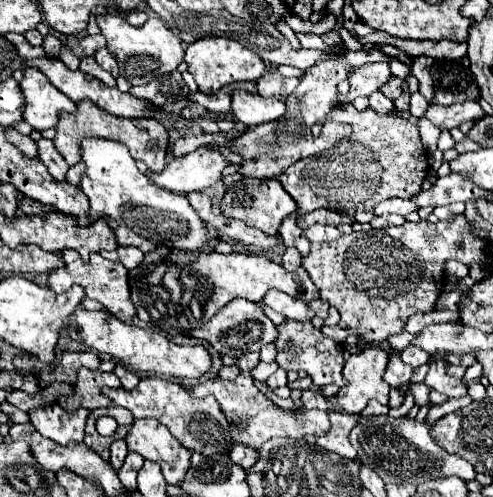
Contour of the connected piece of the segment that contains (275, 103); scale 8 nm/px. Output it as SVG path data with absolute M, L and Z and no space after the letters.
M235 89L231 95L231 109L243 125L253 127L283 117L285 103L279 99L265 99L257 93Z

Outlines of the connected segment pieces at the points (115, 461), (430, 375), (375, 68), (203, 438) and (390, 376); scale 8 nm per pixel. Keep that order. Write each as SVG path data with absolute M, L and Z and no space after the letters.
M123 439L113 441L109 463L111 463L111 467L113 467L115 471L119 471L119 469L121 469L121 465L123 465L123 461L125 461L127 453L129 453L129 451L127 451L127 445L125 445L125 441L123 441Z
M437 357L431 365L429 365L429 371L427 371L427 377L425 377L425 385L447 395L447 397L463 397L465 395L465 385L463 381L459 379L453 379L449 377L447 373L447 361L443 357Z
M369 63L359 69L353 69L347 79L351 85L347 101L353 101L355 97L369 97L389 79L391 79L389 63Z
M143 377L131 391L103 387L101 393L107 395L115 405L129 409L135 419L155 417L187 449L193 449L205 455L217 455L217 453L227 453L231 447L229 421L221 413L217 401L213 401L213 397L209 395L205 399L195 399L181 385L159 377Z
M391 355L387 369L385 369L385 375L383 375L383 381L391 387L399 387L403 383L409 383L411 373L413 373L413 367L405 365L399 355Z

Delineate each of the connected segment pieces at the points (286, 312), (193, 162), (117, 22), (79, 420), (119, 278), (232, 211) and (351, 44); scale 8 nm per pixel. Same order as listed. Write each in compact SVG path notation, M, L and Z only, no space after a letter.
M269 289L269 291L265 293L263 301L265 301L271 309L279 311L279 313L281 313L283 317L287 317L287 319L311 321L311 317L315 315L313 309L311 309L305 301L295 299L295 297L289 297L287 293L281 293L281 291L277 291L277 289Z
M199 147L189 155L175 157L163 171L149 173L149 177L161 189L187 195L191 191L213 187L221 179L221 173L227 165L229 161L219 151Z
M105 13L97 15L97 25L101 35L107 41L109 53L117 59L119 75L125 77L131 85L147 85L159 75L171 73L183 61L183 45L181 41L163 25L159 17L149 17L143 27L133 27L125 21L123 15Z
M51 403L47 407L31 409L29 419L31 425L47 439L67 445L67 443L81 443L85 435L85 419L89 411L79 407L77 411L65 411L57 403Z
M61 251L61 257L65 261L65 267L55 269L49 273L49 287L55 293L61 293L65 289L69 289L71 285L81 285L85 289L85 295L89 299L99 301L105 309L109 309L117 319L121 321L131 321L137 313L137 309L133 309L133 301L131 301L131 293L129 293L129 277L127 277L127 269L121 263L113 263L103 259L99 253L91 253L89 255L89 263L85 263L77 251Z
M269 179L263 185L235 185L229 189L221 199L221 213L231 219L241 219L249 227L257 227L267 235L277 235L277 229L281 221L297 211L297 203L281 189L281 183L277 179Z
M342 28L339 31L339 34L342 37L342 39L344 39L344 45L346 50L350 51L363 50L364 45L361 44L357 39L355 39L355 37L352 36L348 30Z

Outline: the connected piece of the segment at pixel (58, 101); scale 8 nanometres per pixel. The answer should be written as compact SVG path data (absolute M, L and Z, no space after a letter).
M25 69L25 77L19 83L23 97L25 97L25 109L23 119L37 131L51 129L57 125L59 111L75 111L77 105L69 101L59 89L53 89L49 85L47 77L43 73L37 73L37 69Z

